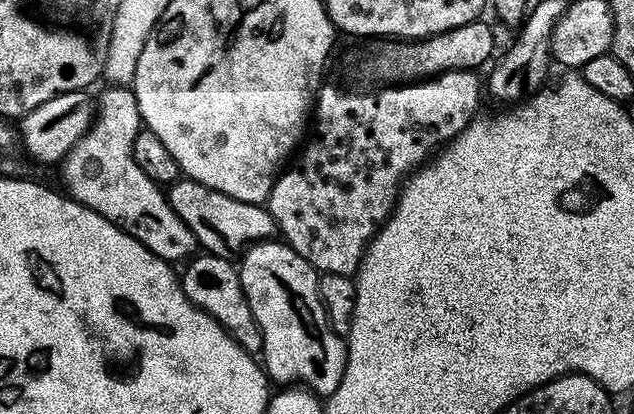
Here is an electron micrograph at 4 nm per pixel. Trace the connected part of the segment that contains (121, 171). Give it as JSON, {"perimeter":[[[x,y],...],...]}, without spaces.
{"perimeter":[[[111,84],[106,88],[108,90],[97,98],[95,121],[63,157],[62,189],[74,202],[120,226],[158,258],[172,264],[182,263],[196,253],[197,243],[185,220],[173,212],[164,187],[145,176],[141,164],[137,164],[135,141],[144,124],[135,91],[123,84]]]}

